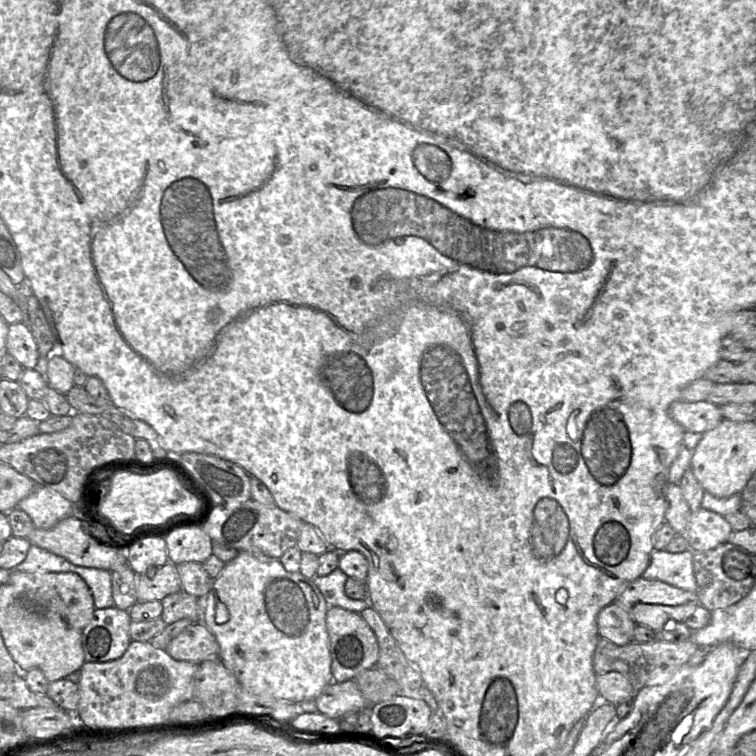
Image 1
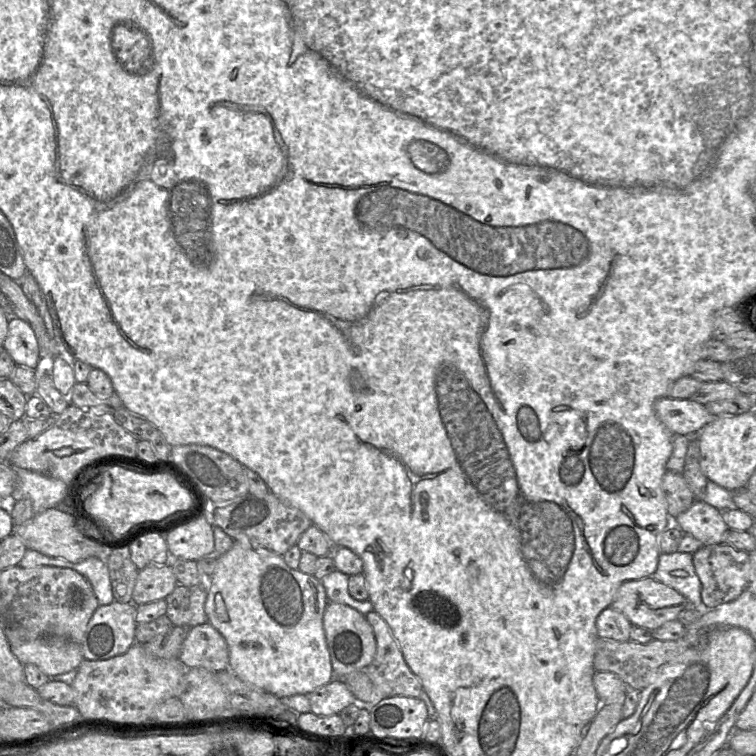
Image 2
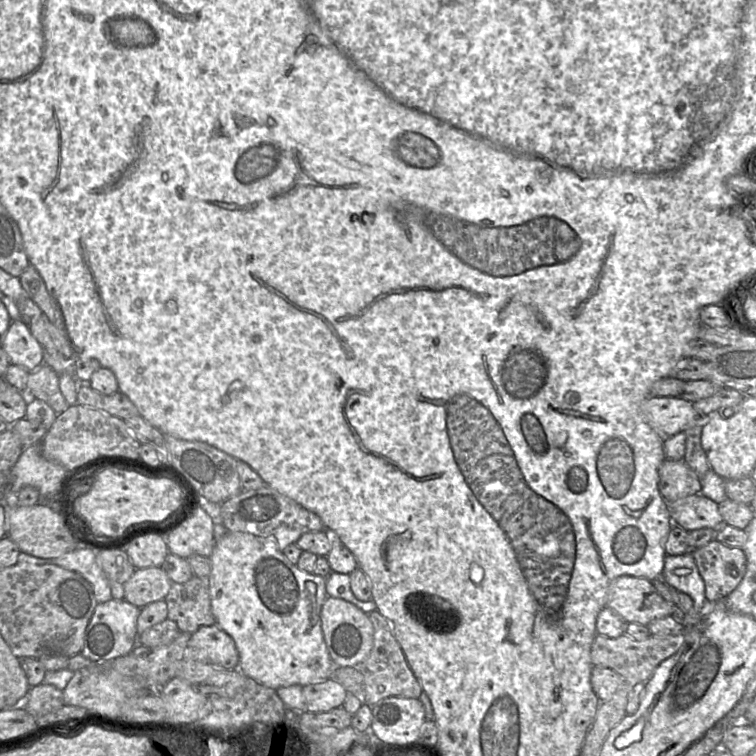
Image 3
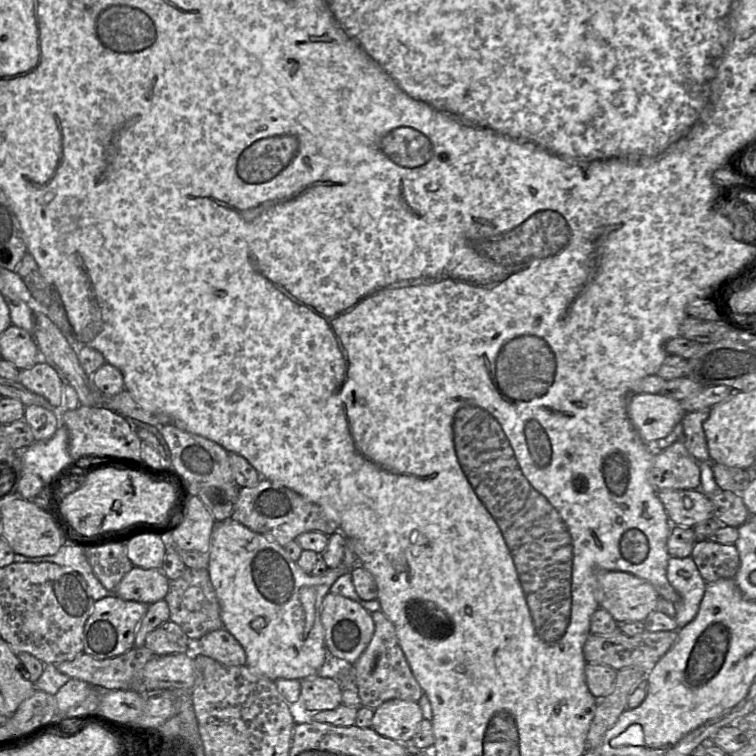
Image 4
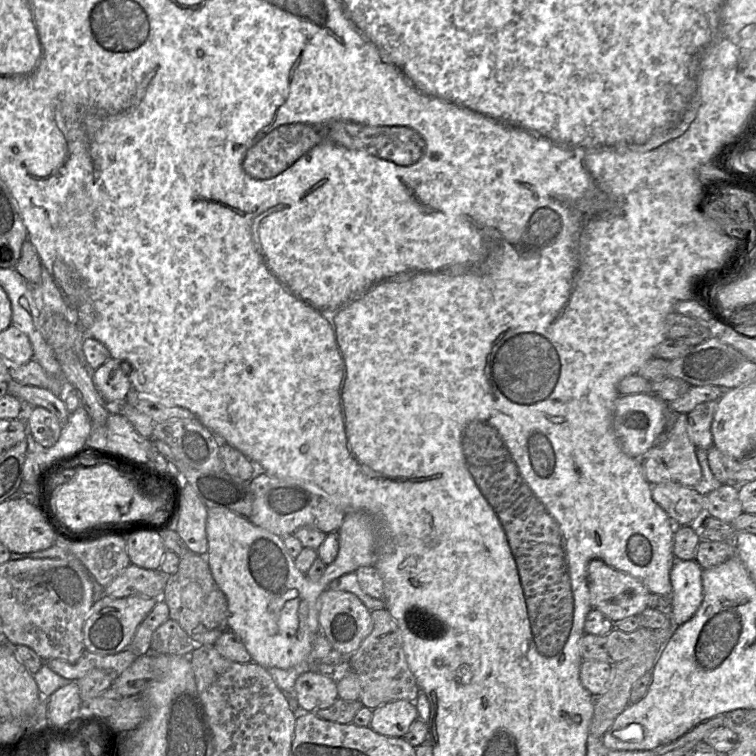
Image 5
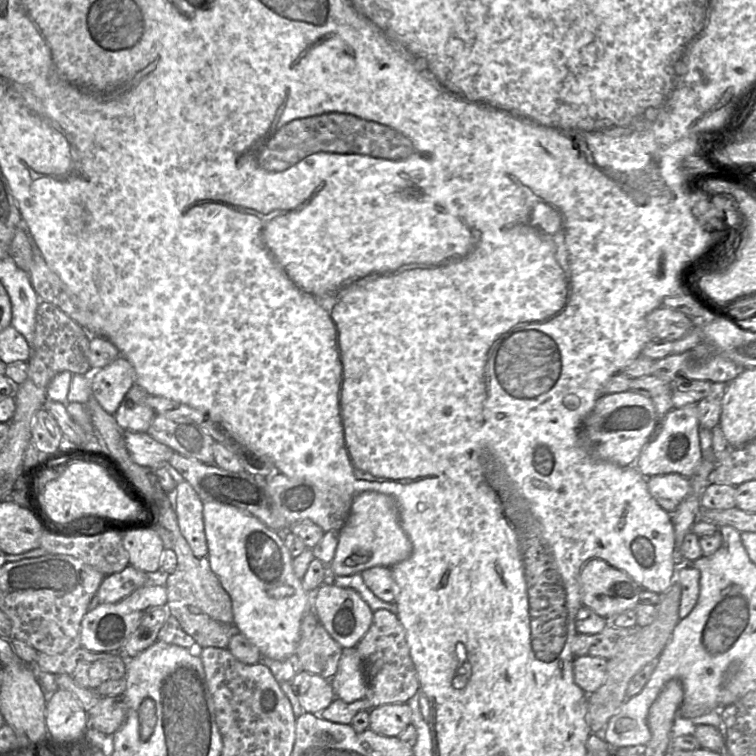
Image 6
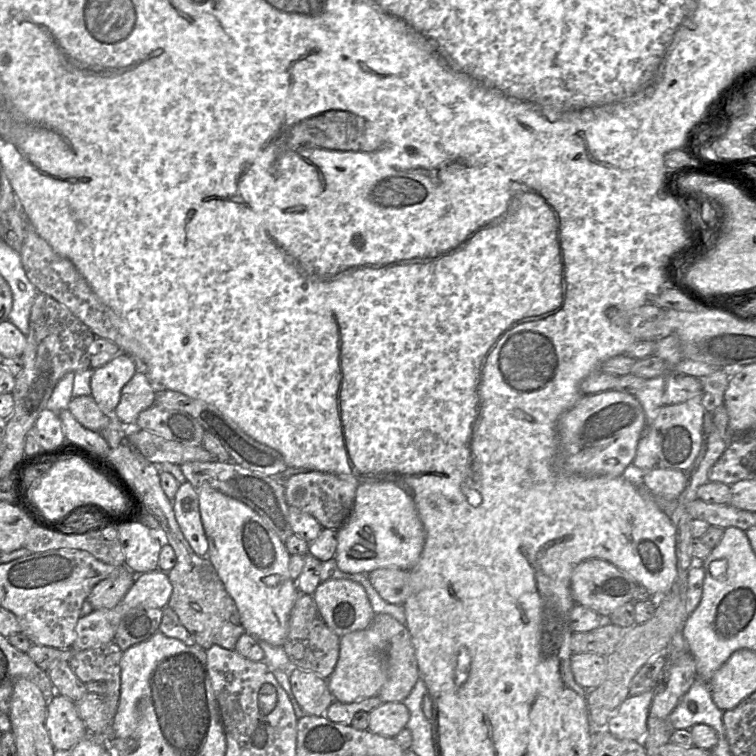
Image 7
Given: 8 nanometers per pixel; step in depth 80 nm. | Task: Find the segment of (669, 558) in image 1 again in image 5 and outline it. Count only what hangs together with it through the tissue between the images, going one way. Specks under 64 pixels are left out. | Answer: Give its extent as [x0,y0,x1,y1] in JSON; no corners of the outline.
[670,560,703,626]

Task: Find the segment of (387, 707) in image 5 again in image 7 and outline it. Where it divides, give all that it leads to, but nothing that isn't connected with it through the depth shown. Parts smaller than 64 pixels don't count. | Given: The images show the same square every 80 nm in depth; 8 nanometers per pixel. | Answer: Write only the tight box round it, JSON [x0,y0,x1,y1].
[368,702,410,738]

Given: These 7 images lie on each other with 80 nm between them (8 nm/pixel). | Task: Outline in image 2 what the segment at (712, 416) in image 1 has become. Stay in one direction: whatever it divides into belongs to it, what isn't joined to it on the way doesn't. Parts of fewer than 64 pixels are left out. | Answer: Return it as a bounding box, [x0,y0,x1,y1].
[654,397,713,435]

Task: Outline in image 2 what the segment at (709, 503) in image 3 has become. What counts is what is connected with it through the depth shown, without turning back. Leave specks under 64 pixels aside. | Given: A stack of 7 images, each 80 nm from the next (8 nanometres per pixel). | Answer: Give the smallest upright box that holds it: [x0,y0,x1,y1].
[672,499,729,545]

